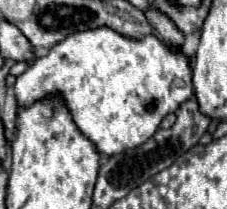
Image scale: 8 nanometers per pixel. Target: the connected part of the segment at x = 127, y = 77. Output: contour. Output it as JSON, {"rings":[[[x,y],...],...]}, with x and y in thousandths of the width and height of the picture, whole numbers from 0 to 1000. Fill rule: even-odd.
{"rings":[[[441,124],[326,153],[79,364],[70,478],[88,507],[194,459],[273,469],[344,622],[441,737],[493,746],[634,689],[731,545],[775,536],[802,488],[855,459],[846,316],[793,230],[749,230],[687,163],[590,191]]]}

